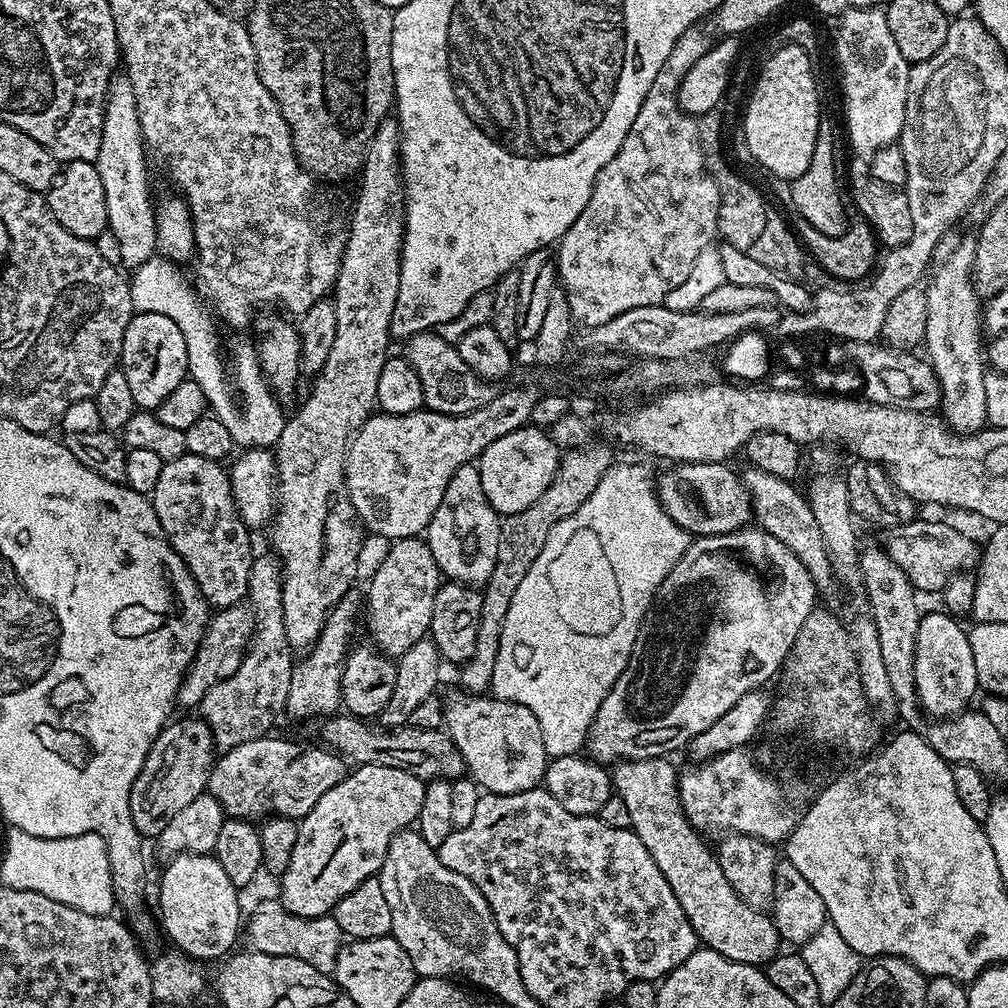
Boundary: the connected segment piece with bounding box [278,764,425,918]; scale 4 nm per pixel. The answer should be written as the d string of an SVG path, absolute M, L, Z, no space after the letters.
M365 764L352 771L345 775L342 782L338 782L338 786L326 790L326 794L314 802L314 810L310 810L310 814L299 821L290 864L278 880L278 903L294 916L314 918L329 915L332 907L346 898L354 886L362 886L362 882L373 879L379 873L390 842L398 833L419 821L425 781L394 766Z

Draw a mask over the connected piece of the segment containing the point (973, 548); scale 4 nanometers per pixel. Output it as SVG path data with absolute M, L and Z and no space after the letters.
M917 518L909 524L897 528L889 528L883 533L882 547L889 556L906 574L917 593L939 593L948 584L951 576L967 573L977 567L982 555L977 541L964 537L958 531L944 524L943 519L923 520Z

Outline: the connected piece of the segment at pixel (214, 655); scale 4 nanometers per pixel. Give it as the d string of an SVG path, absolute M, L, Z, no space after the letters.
M239 603L233 607L215 611L209 617L207 629L199 642L199 648L196 653L193 653L192 663L179 686L177 705L192 709L199 707L202 697L205 696L210 686L230 677L234 671L238 670L253 634L254 621L247 605Z

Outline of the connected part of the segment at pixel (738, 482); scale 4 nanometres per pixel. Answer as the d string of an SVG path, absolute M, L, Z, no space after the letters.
M724 462L707 464L677 463L668 466L655 481L656 497L670 514L670 518L693 537L721 536L737 532L753 519L752 502L743 486L741 477L728 469Z

